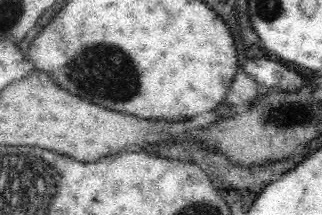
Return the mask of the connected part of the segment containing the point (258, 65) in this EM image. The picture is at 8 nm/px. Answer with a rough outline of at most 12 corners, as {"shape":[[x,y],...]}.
{"shape":[[255,58],[244,72],[278,91],[301,89],[304,78],[274,59]]}

